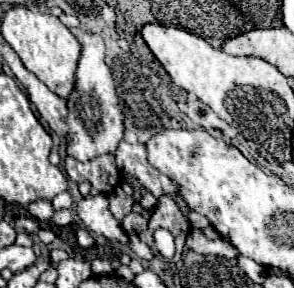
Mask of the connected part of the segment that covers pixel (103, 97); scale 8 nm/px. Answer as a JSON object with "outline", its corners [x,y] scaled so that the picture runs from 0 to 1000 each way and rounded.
{"outline":[[[269,94],[238,101],[245,118],[272,142],[279,184],[259,233],[259,302],[245,330],[231,330],[231,497],[224,531],[265,559],[306,559],[333,538],[388,531],[401,497],[422,483],[422,399],[408,372],[408,344],[395,330],[388,274],[354,219],[354,142],[340,122],[289,108]]]}

